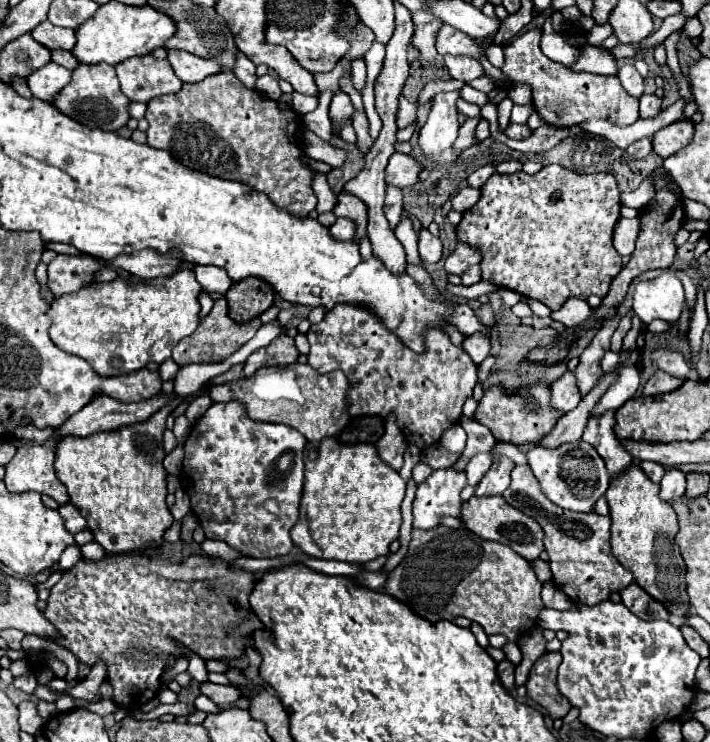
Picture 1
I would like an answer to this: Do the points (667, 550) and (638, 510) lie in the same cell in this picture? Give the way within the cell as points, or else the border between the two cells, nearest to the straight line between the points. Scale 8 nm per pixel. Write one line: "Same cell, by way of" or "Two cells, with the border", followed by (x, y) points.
Same cell, by way of (658, 525)

